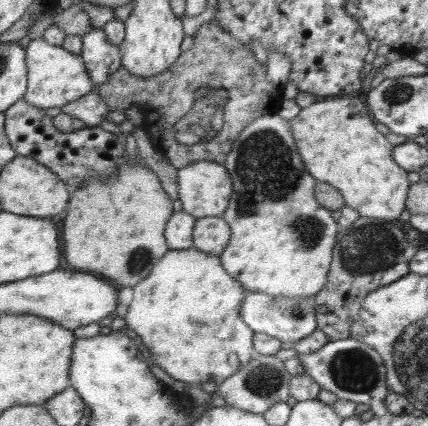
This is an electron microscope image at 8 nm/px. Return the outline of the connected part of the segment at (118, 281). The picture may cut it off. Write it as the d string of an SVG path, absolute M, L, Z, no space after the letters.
M123 162L117 166L111 178L100 180L92 178L81 188L71 188L68 214L64 218L64 260L68 268L76 268L82 272L94 272L97 276L111 281L118 287L136 286L152 270L152 267L170 250L164 231L168 219L173 213L173 200L162 189L158 175L145 163Z

